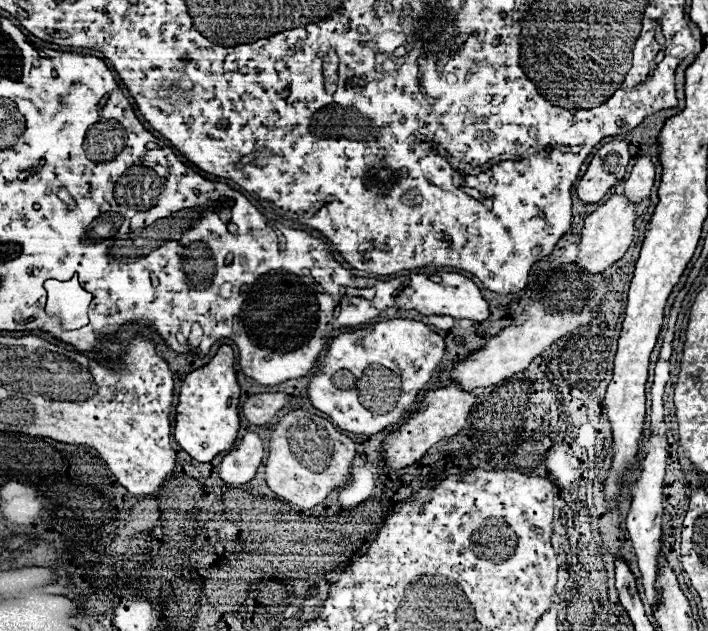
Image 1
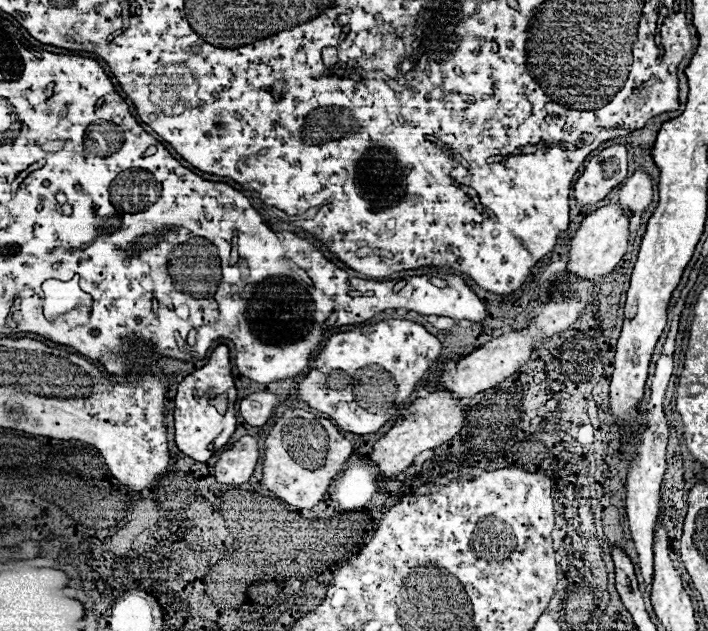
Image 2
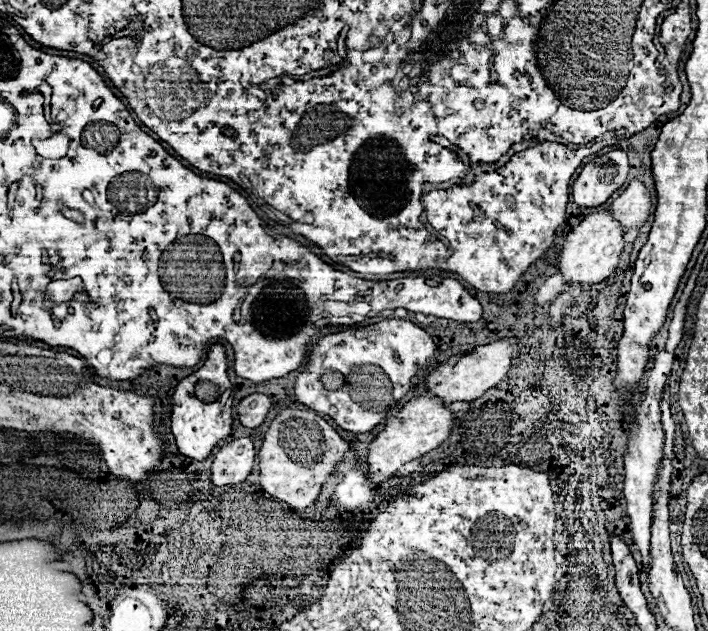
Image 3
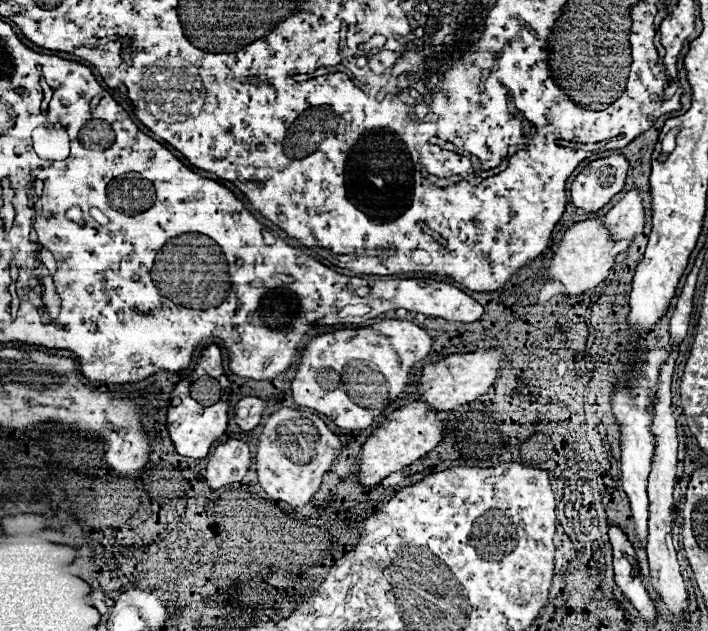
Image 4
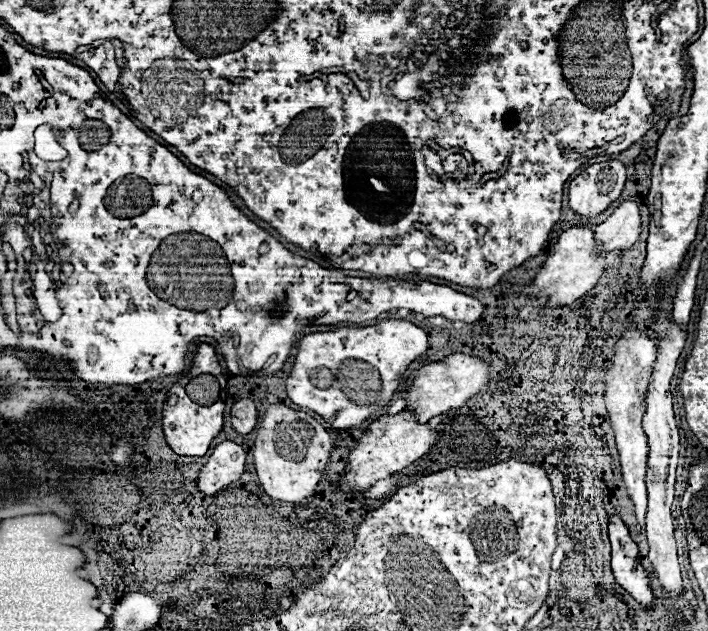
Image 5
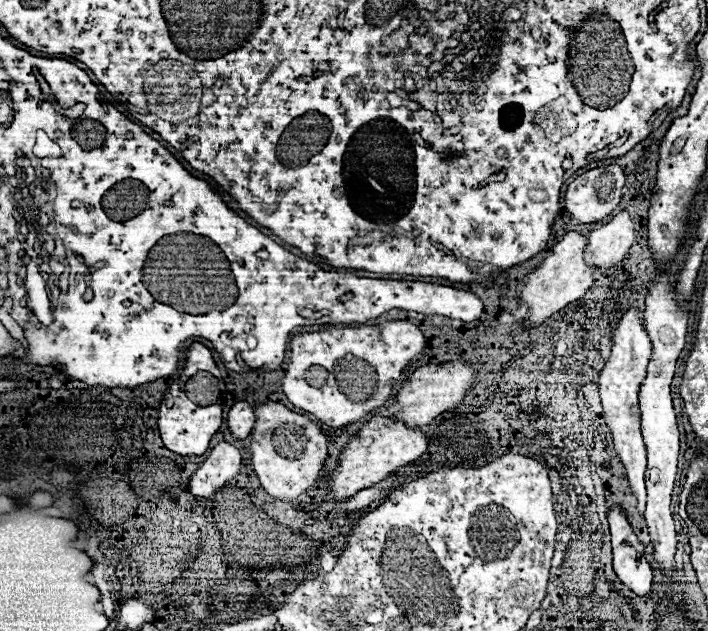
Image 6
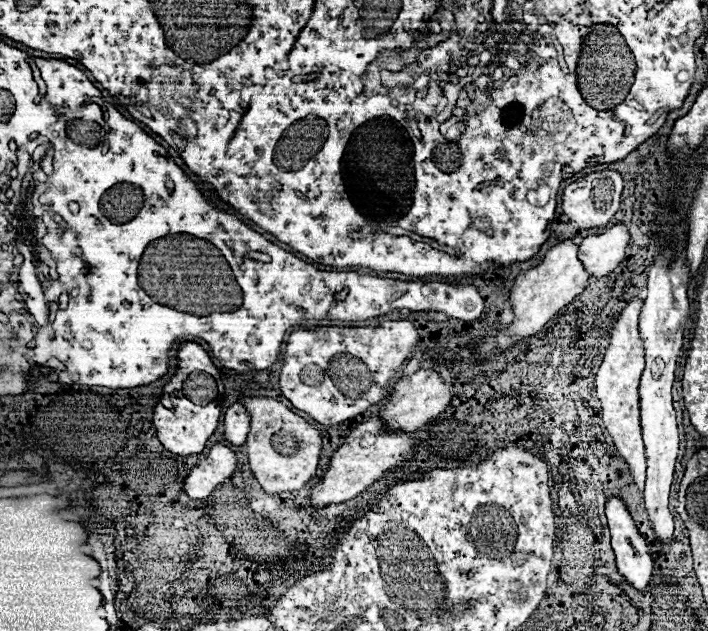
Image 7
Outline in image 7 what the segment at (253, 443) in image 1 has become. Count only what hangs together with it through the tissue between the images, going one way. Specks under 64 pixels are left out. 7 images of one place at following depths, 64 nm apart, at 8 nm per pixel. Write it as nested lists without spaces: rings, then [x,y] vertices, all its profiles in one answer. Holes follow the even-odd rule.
[[[214,444],[206,458],[202,458],[188,474],[184,482],[184,490],[190,498],[202,500],[208,498],[216,486],[224,484],[238,466],[236,454],[226,444]]]

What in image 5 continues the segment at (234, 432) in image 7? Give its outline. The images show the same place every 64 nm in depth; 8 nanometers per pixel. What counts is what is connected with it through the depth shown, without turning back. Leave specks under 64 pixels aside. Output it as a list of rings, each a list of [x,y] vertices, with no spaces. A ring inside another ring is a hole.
[[[250,398],[238,400],[232,406],[232,426],[236,428],[238,434],[248,434],[254,430],[254,426],[258,424],[258,408],[256,402]]]

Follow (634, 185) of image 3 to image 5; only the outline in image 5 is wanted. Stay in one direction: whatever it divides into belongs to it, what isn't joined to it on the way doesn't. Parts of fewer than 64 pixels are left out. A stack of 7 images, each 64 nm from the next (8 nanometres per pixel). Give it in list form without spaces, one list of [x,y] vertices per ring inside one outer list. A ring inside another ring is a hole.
[[[636,198],[624,200],[614,212],[596,226],[596,242],[602,242],[602,248],[608,252],[612,250],[628,250],[640,236],[640,210]]]

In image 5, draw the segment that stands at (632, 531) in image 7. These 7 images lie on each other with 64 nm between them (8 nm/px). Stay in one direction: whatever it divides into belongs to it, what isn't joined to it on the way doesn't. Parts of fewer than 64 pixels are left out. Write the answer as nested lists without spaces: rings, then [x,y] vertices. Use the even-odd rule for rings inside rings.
[[[620,518],[610,520],[610,542],[612,542],[612,572],[616,582],[630,592],[630,596],[644,608],[652,606],[652,590],[648,586],[646,570],[638,558],[638,546],[630,538],[628,528]]]

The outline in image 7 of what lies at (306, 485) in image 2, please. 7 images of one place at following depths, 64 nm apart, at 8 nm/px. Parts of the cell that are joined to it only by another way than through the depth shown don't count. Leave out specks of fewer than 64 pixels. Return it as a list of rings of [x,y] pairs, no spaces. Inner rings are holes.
[[[248,396],[248,398],[240,398],[238,402],[244,404],[252,416],[250,432],[246,440],[246,452],[248,452],[250,470],[254,472],[260,486],[268,494],[302,490],[316,476],[318,470],[318,462],[322,454],[320,432],[274,398]]]

